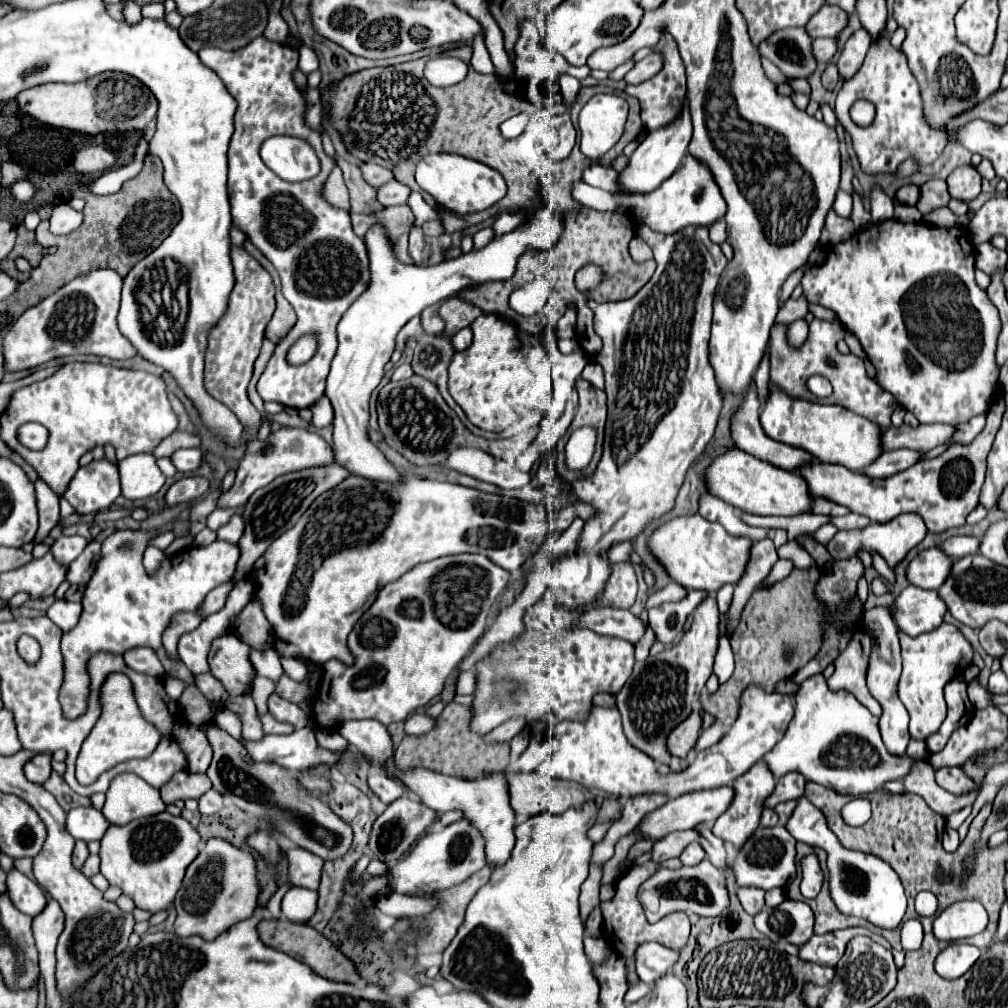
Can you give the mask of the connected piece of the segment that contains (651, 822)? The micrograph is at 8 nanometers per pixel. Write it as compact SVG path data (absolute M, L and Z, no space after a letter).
M722 786L722 788L714 788L714 790L698 790L698 792L686 792L670 802L666 802L666 806L656 808L654 812L646 814L640 824L634 828L634 832L640 830L640 836L644 840L658 840L664 838L664 834L670 832L678 832L678 830L690 830L692 826L696 826L698 822L706 822L708 826L712 826L716 822L716 818L720 814L726 812L726 808L730 806L734 796L734 790L730 786Z

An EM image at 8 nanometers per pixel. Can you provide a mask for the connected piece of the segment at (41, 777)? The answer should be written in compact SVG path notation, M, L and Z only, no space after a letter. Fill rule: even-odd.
M40 754L38 758L32 758L26 766L24 766L24 774L30 782L38 782L44 784L50 778L50 756L48 754Z

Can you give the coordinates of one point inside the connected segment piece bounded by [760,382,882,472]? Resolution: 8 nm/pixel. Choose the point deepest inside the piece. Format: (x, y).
(833, 434)

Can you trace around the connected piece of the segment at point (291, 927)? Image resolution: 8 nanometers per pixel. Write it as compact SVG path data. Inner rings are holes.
M260 920L256 928L266 946L276 948L276 950L296 958L298 962L306 964L314 974L334 980L334 982L348 982L348 984L360 982L360 976L358 976L354 964L344 954L340 954L340 950L330 940L326 940L320 932L316 932L312 926L290 922L290 920Z

